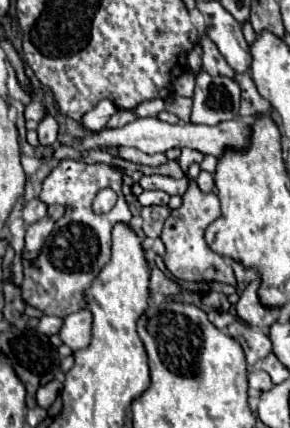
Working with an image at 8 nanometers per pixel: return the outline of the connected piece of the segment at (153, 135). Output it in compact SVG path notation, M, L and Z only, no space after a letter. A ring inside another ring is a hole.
M147 117L147 119L135 119L123 127L117 127L117 129L101 129L101 131L95 131L95 133L85 133L83 137L77 139L77 149L81 151L89 151L89 149L103 149L103 147L123 147L123 145L129 145L129 147L137 147L141 149L143 153L165 153L169 149L183 149L183 147L189 147L189 149L197 149L201 151L203 155L213 155L213 157L219 157L227 147L237 147L237 149L243 149L247 147L247 139L249 139L249 127L243 125L241 121L223 121L219 125L195 125L195 123L177 123L177 125L169 125L169 123L163 123L159 121L157 117Z

